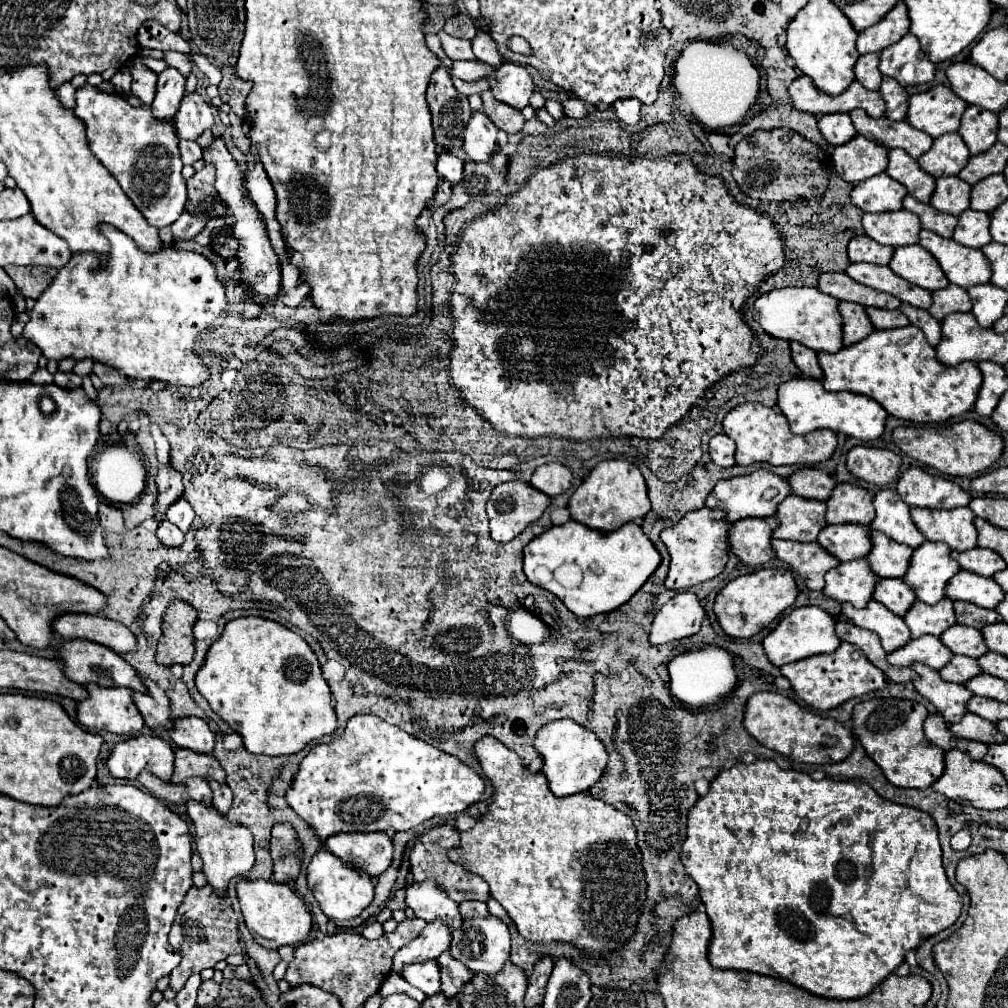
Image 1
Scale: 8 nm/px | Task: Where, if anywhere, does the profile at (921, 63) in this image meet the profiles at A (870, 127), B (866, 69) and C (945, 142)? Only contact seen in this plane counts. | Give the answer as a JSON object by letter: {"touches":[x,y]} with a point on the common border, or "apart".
{"A":"apart","B":{"touches":[878,64]},"C":"apart"}

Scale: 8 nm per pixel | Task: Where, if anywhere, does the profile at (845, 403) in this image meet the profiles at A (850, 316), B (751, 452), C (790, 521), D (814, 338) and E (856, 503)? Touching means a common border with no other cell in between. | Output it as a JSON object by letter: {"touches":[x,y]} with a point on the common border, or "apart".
{"A":"apart","B":{"touches":[804,433]},"C":"apart","D":"apart","E":"apart"}

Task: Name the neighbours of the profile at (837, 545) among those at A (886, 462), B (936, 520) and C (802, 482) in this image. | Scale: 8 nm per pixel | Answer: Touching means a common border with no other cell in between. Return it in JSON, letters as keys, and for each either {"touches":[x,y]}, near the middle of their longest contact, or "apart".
{"A":"apart","B":"apart","C":"apart"}

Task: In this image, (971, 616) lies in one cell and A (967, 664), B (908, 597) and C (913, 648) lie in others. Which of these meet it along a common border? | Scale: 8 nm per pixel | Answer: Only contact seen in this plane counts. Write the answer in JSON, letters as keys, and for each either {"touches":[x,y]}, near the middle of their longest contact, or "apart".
{"A":"apart","B":"apart","C":"apart"}

